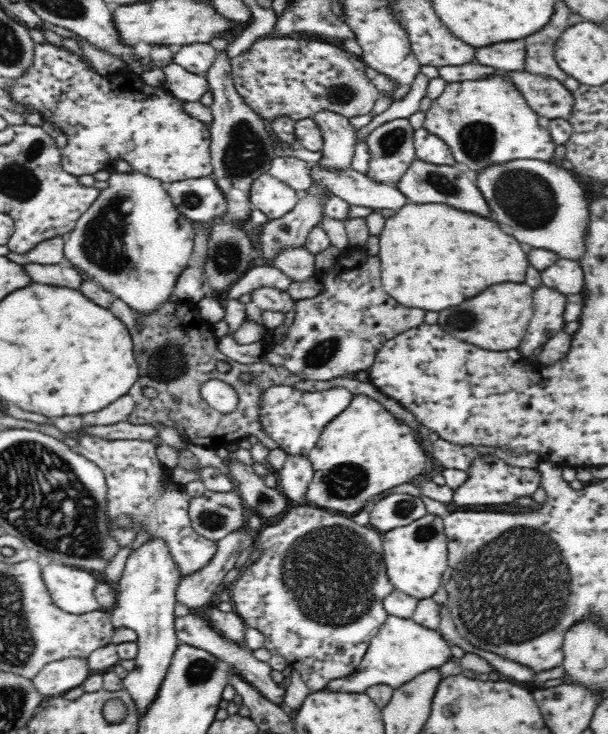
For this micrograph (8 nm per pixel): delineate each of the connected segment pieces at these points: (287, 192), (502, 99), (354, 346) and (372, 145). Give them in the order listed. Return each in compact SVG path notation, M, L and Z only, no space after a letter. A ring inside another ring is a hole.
M270 173L259 176L250 187L251 203L254 208L261 210L269 221L294 210L299 197L299 192Z
M502 70L485 77L448 83L444 92L432 99L423 127L446 141L456 162L466 164L476 173L485 166L512 159L554 161L557 144L547 127L549 119L530 108L524 95Z
M355 246L354 250L340 254L334 265L322 272L320 294L315 298L297 301L296 317L292 320L287 336L280 343L274 342L270 331L263 337L266 350L262 361L272 364L275 368L283 368L304 380L328 381L342 377L346 373L369 370L378 352L385 346L386 340L425 324L424 312L420 308L404 308L402 304L398 304L385 292L380 278L378 255L370 256L365 250Z
M395 118L370 132L366 137L370 149L366 175L376 182L395 186L416 158L414 132L407 118Z

